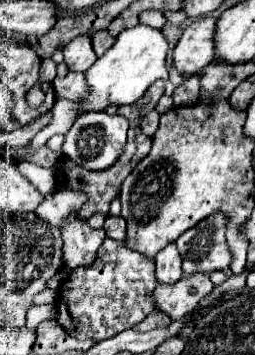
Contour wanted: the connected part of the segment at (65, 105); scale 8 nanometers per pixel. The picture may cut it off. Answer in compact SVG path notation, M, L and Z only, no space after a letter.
M57 99L55 105L53 105L53 109L51 109L51 115L53 115L53 117L51 117L49 125L43 127L43 129L35 135L35 139L31 141L31 145L33 145L33 147L41 147L41 145L47 143L49 137L53 137L53 135L57 135L57 133L65 135L65 133L69 131L69 127L73 125L73 121L75 121L75 113L77 113L77 101Z

